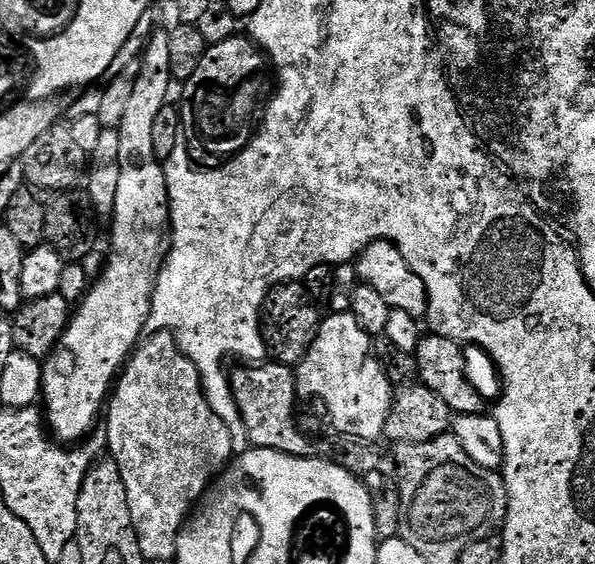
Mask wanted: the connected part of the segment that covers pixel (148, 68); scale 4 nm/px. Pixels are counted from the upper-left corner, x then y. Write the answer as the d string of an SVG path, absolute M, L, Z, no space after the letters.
M156 32L148 38L142 57L139 59L134 93L130 96L128 107L118 127L120 131L118 196L114 196L114 212L110 216L112 243L108 246L108 263L100 274L100 282L93 281L89 285L88 293L75 307L63 336L52 349L52 353L42 362L44 367L42 410L46 415L46 426L51 437L64 444L76 444L91 435L88 433L91 432L96 417L99 414L101 417L114 389L114 383L120 371L124 369L124 363L132 357L132 351L141 341L148 324L156 277L160 275L160 269L164 266L166 231L170 226L168 183L164 179L166 170L161 159L154 156L154 120L169 101L168 93L171 92L172 86L174 87L174 79L170 72L170 40L167 33Z

